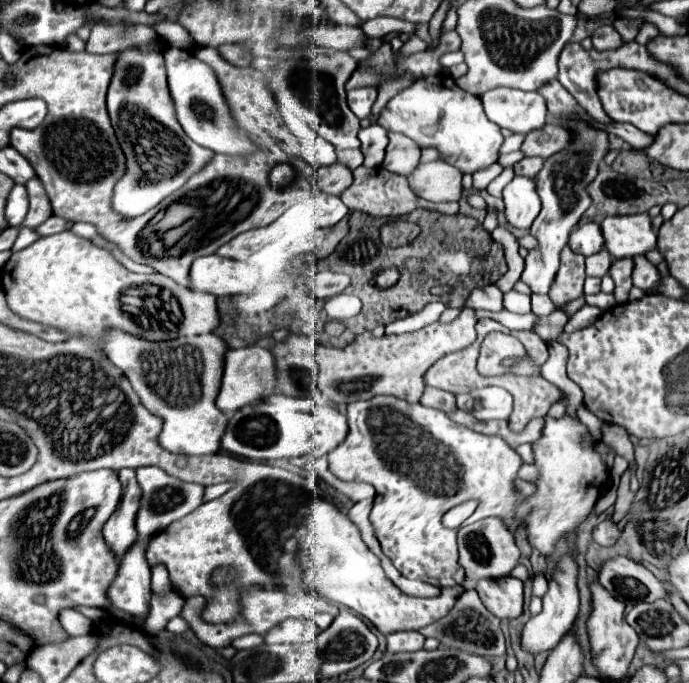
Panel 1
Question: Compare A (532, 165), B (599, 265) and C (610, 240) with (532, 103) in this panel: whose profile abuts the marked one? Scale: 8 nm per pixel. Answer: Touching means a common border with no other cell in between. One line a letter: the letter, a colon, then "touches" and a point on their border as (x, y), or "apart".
A: apart
B: apart
C: apart

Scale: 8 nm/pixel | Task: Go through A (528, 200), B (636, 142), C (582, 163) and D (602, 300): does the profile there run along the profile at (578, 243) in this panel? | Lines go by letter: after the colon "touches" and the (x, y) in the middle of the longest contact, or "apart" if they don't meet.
A: apart
B: apart
C: touches (572, 231)
D: apart

